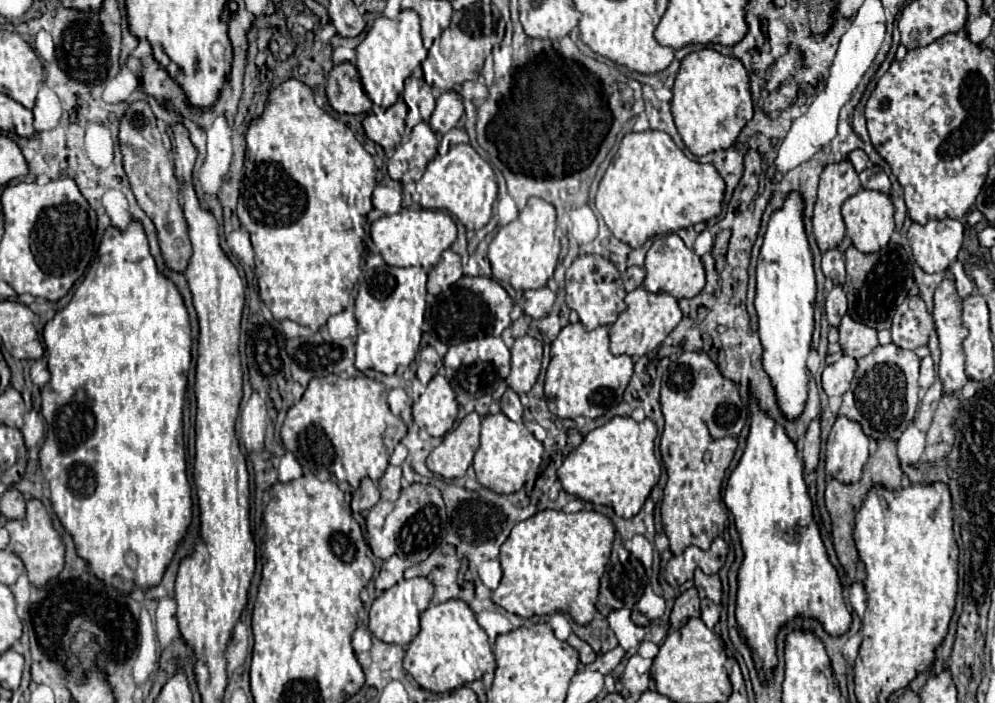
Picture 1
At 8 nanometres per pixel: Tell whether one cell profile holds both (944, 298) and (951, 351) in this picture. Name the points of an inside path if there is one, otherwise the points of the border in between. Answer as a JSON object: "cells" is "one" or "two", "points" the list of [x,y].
{"cells":"one","points":[[951,336]]}

